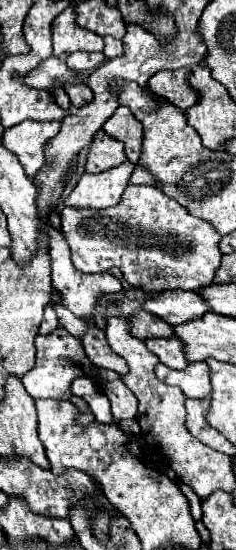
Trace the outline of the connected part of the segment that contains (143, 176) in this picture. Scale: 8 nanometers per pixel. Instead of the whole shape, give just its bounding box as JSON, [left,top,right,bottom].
[130,166,154,186]

